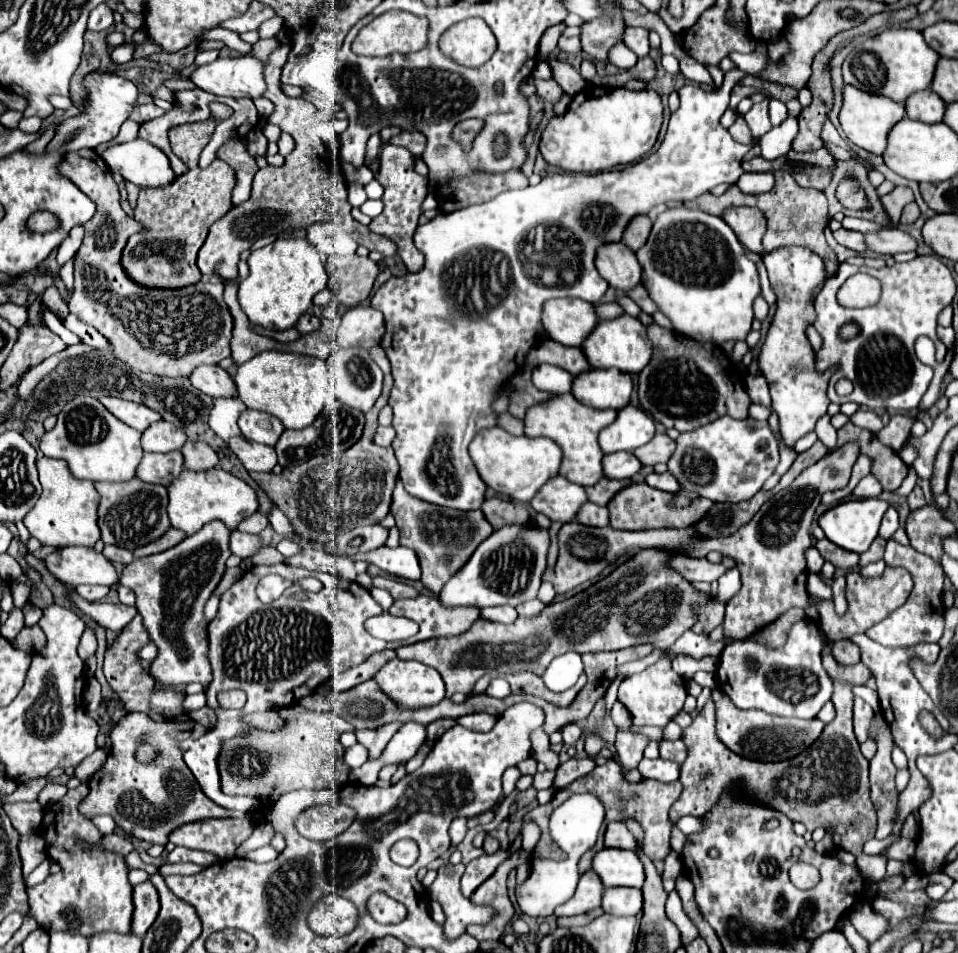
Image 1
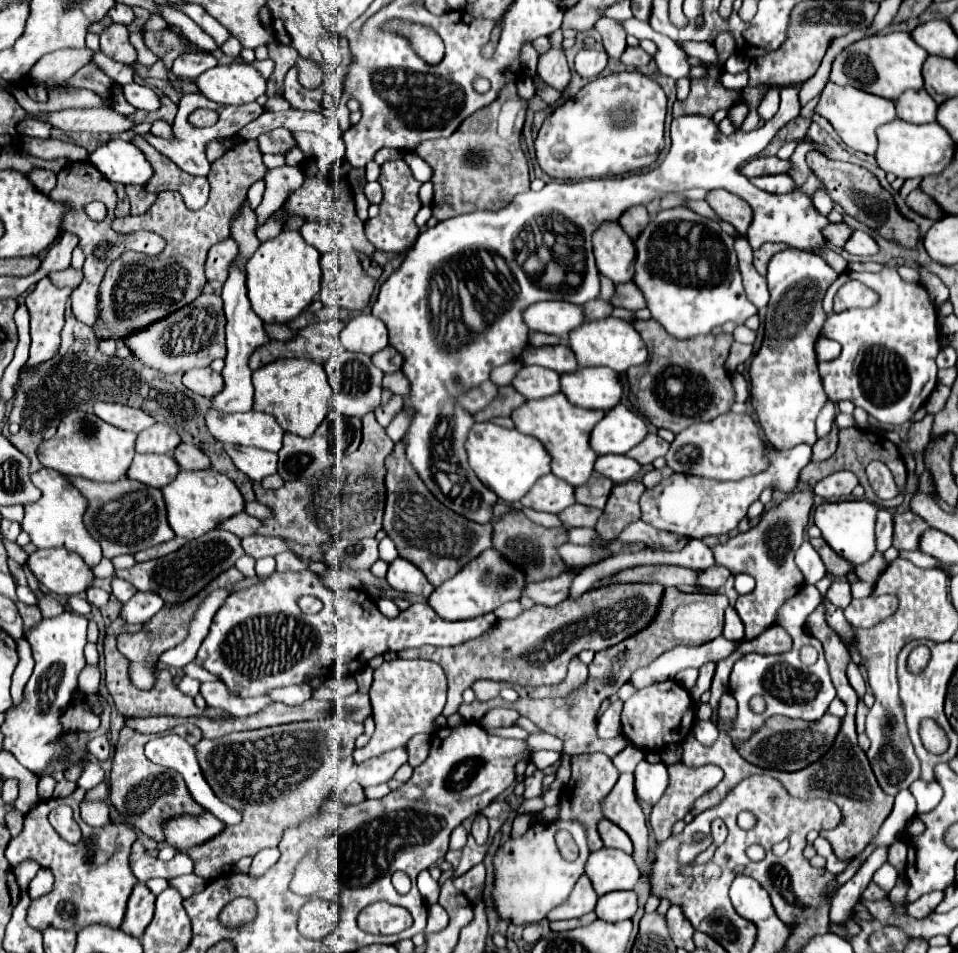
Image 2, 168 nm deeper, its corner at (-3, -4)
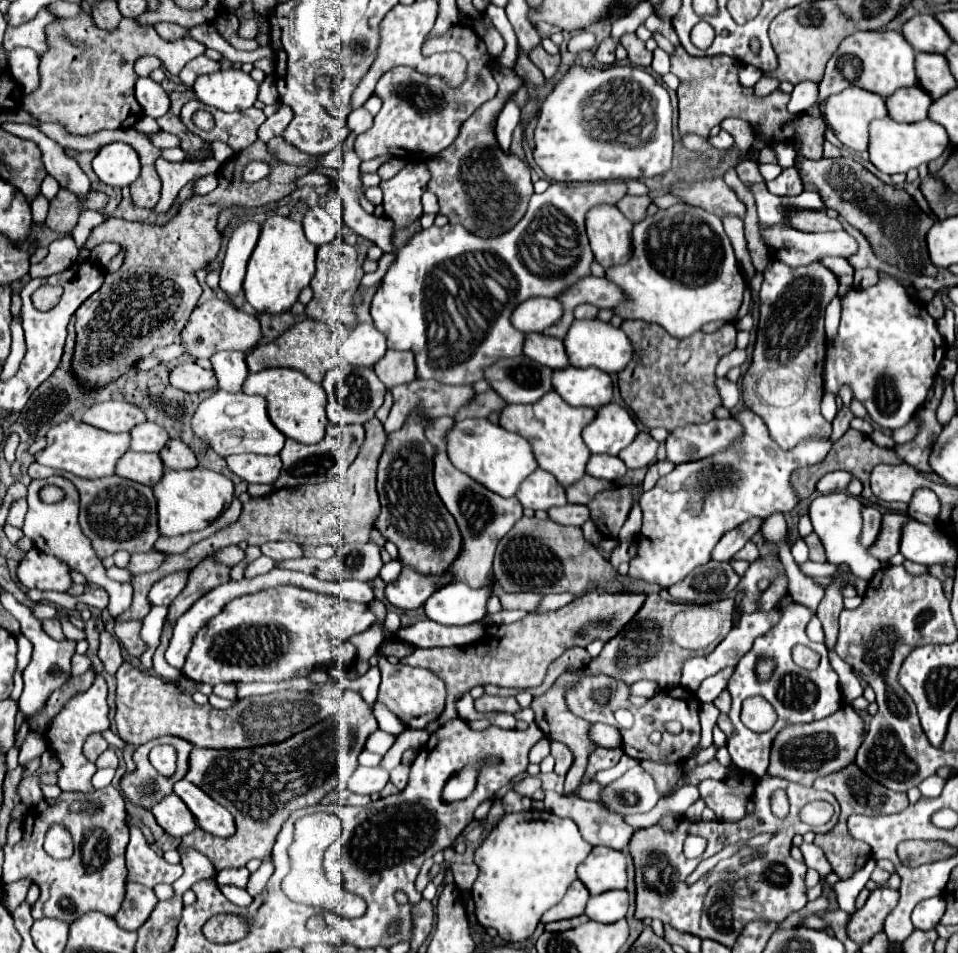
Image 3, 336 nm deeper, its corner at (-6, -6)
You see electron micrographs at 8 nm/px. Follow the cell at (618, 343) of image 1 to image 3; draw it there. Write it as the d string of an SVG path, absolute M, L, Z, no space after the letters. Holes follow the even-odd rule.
M575 319L563 339L565 351L569 357L569 365L573 367L597 367L605 373L619 373L627 367L627 363L633 359L633 347L627 335L619 329L613 327L611 323L603 323L599 319Z

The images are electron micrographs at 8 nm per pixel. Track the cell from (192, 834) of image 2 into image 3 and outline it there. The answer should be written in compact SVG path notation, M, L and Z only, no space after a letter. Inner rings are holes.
M175 793L163 797L155 807L151 807L151 813L155 815L157 823L165 829L165 833L169 833L171 837L181 839L197 829L191 811Z

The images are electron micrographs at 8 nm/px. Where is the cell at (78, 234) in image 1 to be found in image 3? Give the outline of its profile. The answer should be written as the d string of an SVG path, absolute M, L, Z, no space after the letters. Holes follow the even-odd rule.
M65 235L61 239L55 239L49 245L49 255L41 263L31 265L29 275L31 277L49 277L53 273L65 271L75 261L77 261L77 245L69 235Z

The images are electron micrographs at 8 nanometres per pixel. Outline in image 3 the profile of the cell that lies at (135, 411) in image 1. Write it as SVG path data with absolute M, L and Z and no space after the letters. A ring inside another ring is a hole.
M103 401L91 405L83 413L83 421L97 429L121 433L121 431L131 431L137 423L143 423L145 415L141 409L135 409L125 401Z

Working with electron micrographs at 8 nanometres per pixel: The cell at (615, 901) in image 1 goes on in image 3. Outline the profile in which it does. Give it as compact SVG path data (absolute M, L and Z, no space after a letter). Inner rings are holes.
M625 889L605 891L603 895L593 895L587 901L585 915L599 923L615 923L625 917L629 905L629 897Z

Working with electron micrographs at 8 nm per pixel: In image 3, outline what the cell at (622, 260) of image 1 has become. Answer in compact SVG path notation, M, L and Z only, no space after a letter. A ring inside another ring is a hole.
M615 205L593 207L587 213L585 227L599 265L607 269L629 261L633 223Z

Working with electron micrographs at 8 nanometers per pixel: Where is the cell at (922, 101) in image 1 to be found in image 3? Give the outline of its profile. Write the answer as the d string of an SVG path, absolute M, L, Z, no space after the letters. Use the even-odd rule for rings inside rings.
M905 87L895 91L895 95L889 95L885 103L891 119L899 123L917 123L927 119L931 101L933 99L921 87Z

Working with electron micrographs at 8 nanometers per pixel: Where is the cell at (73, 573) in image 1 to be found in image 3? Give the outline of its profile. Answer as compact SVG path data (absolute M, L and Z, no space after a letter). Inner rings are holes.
M35 547L27 551L15 575L17 575L17 581L27 589L67 591L71 587L69 565Z

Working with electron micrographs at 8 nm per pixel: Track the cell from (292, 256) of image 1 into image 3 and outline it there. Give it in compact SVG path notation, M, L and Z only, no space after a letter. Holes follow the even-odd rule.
M269 215L261 225L261 235L243 281L243 293L257 313L283 313L299 299L299 291L309 285L315 275L315 253L317 247L303 235L299 221L283 215Z

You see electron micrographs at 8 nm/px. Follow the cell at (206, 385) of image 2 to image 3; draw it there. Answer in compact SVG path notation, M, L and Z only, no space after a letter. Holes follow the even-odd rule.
M193 361L177 365L169 373L169 383L175 389L187 391L187 393L199 393L199 391L217 387L217 379L215 379L213 371L211 369L203 369L197 363L193 363Z

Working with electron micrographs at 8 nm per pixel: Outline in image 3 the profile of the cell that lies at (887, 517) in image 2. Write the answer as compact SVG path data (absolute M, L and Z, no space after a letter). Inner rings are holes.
M863 505L863 531L859 535L859 543L863 547L871 547L881 529L881 513L873 505Z

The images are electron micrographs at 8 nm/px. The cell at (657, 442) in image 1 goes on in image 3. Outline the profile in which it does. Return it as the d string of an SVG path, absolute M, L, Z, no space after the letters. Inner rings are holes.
M641 431L641 433L635 437L635 441L619 453L619 459L627 465L627 469L647 467L647 465L651 465L651 463L655 461L657 445L659 445L659 443L657 443L649 433Z

